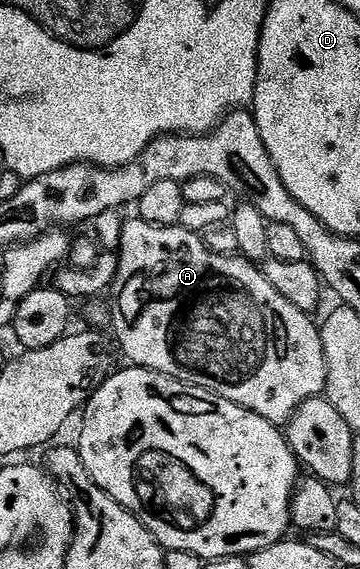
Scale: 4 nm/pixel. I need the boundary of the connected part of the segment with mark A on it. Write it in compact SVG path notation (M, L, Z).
M138 218L128 219L121 230L121 238L117 249L119 257L119 269L115 275L113 285L113 297L115 305L109 308L109 324L115 327L114 339L120 353L128 356L130 363L137 368L148 368L150 372L160 372L174 380L180 380L182 384L192 384L198 388L209 390L221 398L229 398L229 402L239 404L245 410L265 418L276 426L286 425L291 415L305 402L314 396L324 395L326 386L326 358L322 348L322 334L320 325L311 321L308 313L297 310L293 302L288 302L269 286L265 274L252 261L243 259L236 254L234 256L221 256L207 249L206 239L198 232L190 232L178 226L174 228L162 228L156 224L150 224Z

